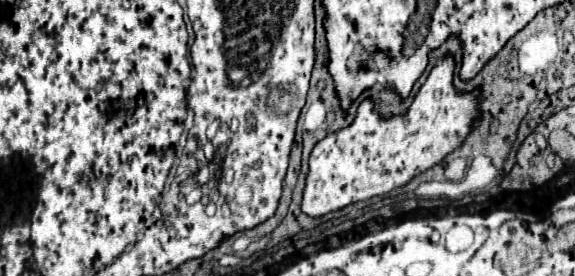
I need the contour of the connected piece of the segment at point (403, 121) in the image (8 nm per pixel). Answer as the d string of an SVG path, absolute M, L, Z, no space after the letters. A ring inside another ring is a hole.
M446 57L442 63L438 63L418 95L414 97L414 103L410 105L408 113L404 117L394 119L380 119L378 113L372 111L370 101L362 101L358 107L358 117L352 125L330 133L326 139L322 139L310 153L310 171L306 177L306 189L302 199L302 213L308 217L320 217L330 211L338 211L350 203L364 201L376 195L384 195L396 187L406 185L414 175L430 169L432 165L440 163L448 153L458 149L466 135L470 133L472 121L480 115L478 113L478 91L474 93L458 93L452 85L454 75L454 61Z

